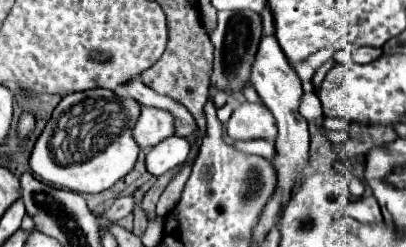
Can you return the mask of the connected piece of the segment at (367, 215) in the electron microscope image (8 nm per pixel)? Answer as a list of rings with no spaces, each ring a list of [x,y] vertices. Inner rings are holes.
[[[364,196],[364,198],[348,202],[346,214],[360,220],[360,222],[382,222],[380,206],[374,196]]]

